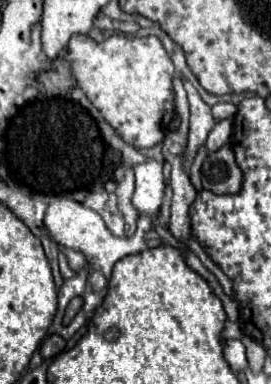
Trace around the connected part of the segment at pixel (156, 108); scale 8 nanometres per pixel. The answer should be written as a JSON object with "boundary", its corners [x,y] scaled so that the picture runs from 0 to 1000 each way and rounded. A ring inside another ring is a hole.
{"boundary":[[[284,89],[225,151],[262,167],[210,167],[196,182],[137,193],[173,245],[240,245],[277,219],[480,378],[557,385],[601,370],[616,323],[646,292],[646,240],[631,219],[646,177],[579,94],[469,99],[417,89],[380,109],[351,109],[336,94]]]}

